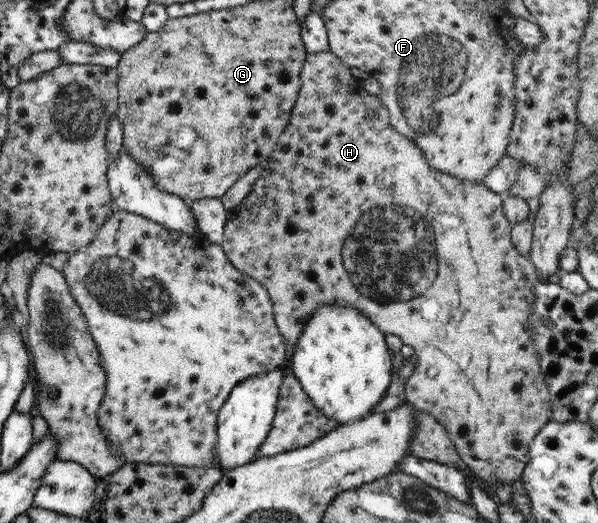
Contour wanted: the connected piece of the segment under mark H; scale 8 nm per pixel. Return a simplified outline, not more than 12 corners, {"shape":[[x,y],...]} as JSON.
{"shape":[[328,50],[219,244],[398,336],[486,489],[550,421],[502,194]]}

